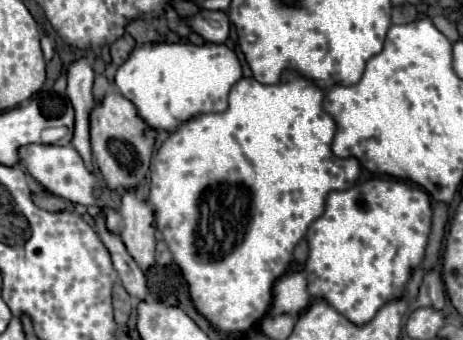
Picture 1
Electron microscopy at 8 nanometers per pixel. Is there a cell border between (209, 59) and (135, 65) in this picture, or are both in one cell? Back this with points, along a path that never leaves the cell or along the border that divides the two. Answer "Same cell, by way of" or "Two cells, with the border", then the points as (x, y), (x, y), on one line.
Same cell, by way of (172, 69)

